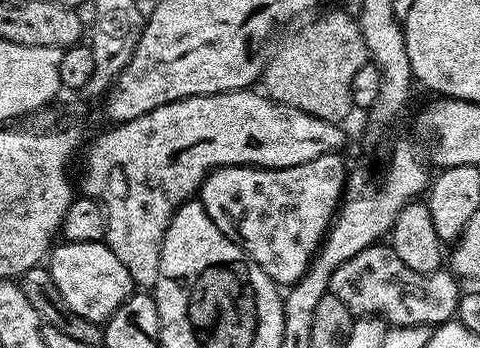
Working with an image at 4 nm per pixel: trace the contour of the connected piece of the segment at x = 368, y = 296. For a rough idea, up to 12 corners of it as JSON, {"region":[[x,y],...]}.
{"region":[[373,245],[328,282],[354,317],[392,327],[455,316],[461,280]]}

